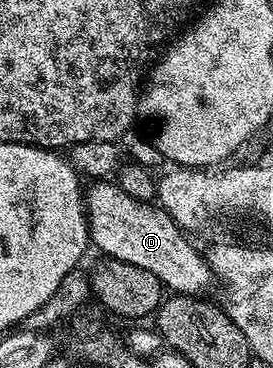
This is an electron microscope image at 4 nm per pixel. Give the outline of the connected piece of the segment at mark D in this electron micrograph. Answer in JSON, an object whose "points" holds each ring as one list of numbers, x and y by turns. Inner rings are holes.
{"points":[[102,179,85,190,86,221,90,224,90,245,98,248,102,255,112,260,130,263,135,267,142,267,156,275,167,290,178,295,205,294,205,289,212,285,212,274,209,260,198,254,198,249,189,241,187,234,179,227,169,212,164,208,157,209,157,204,140,199,132,199,117,183]]}

